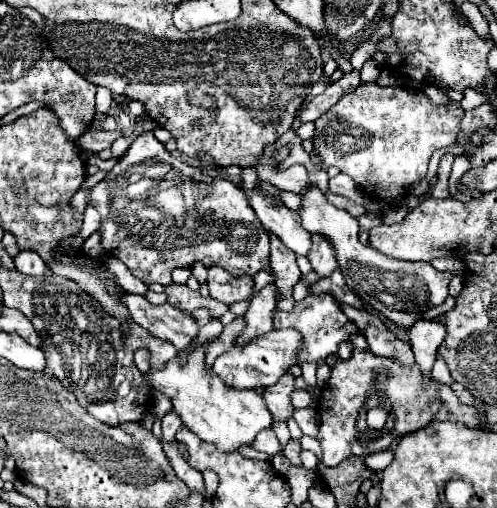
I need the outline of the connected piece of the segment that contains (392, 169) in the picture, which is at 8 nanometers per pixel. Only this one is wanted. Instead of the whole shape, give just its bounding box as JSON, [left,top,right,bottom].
[313,84,463,204]

